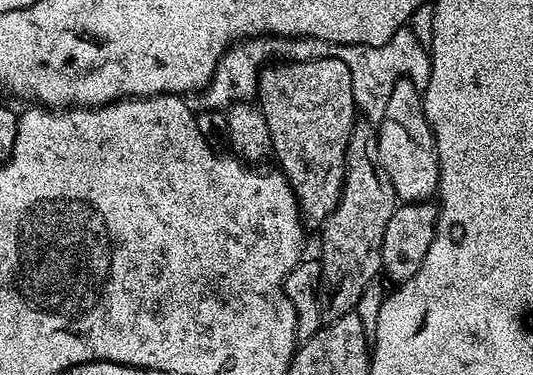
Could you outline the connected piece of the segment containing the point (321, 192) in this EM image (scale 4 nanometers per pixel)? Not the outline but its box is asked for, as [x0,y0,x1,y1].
[257,58,357,224]

